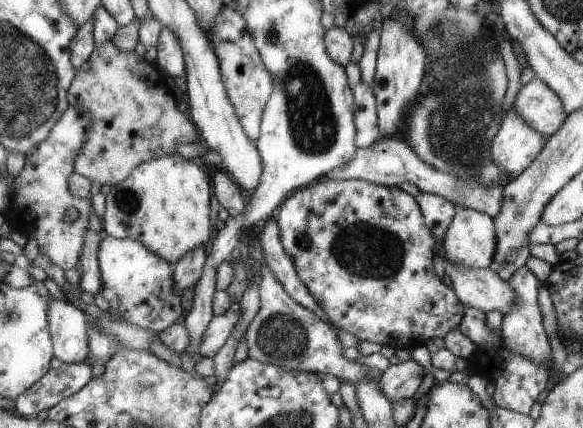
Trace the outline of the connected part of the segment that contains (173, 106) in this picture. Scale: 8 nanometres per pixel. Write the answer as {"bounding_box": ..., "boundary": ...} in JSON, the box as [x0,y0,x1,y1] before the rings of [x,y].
{"bounding_box":[67,40,203,185],"boundary":[[[112,40],[95,45],[89,59],[78,67],[67,93],[70,107],[80,108],[83,113],[89,111],[91,115],[91,127],[87,127],[87,141],[83,143],[75,159],[74,173],[101,185],[117,185],[145,161],[166,155],[180,155],[177,148],[181,143],[203,144],[198,126],[191,119],[191,113],[186,110],[186,105],[179,102],[179,97],[175,97],[175,89],[167,84],[167,77],[168,74],[156,61],[147,61],[135,51],[125,53],[114,46]]]}

